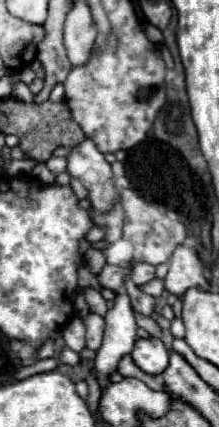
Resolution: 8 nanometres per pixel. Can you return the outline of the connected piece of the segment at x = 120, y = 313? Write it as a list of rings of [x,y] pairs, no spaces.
[[[119,293],[115,297],[113,309],[105,315],[105,323],[103,345],[95,357],[95,373],[101,387],[111,385],[111,375],[115,373],[119,359],[131,353],[137,337],[137,323],[127,293]]]

